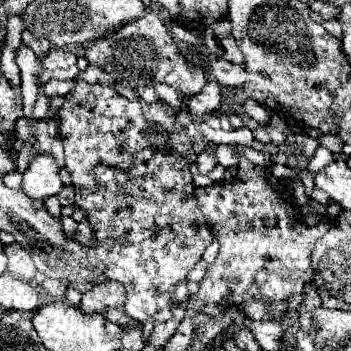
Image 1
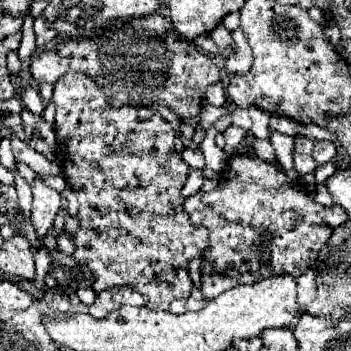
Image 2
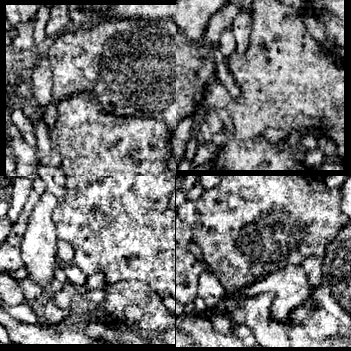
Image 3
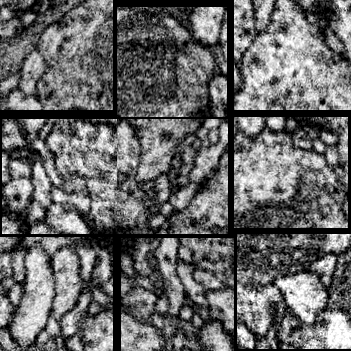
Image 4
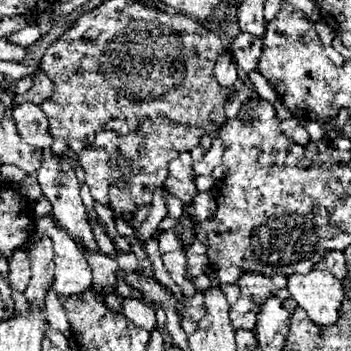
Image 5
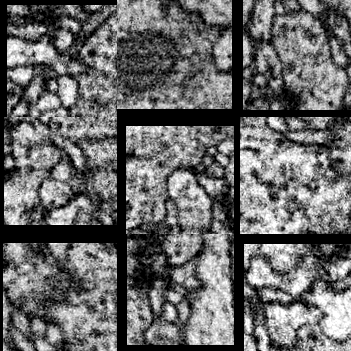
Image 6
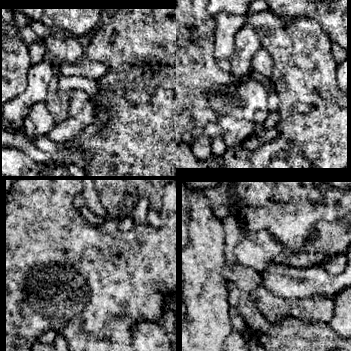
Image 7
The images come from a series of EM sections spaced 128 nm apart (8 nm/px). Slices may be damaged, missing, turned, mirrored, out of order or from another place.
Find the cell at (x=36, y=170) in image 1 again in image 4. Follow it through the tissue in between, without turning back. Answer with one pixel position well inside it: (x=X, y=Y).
(x=31, y=317)

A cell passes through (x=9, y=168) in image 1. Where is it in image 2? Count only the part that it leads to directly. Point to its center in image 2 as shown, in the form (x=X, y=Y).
(x=24, y=191)

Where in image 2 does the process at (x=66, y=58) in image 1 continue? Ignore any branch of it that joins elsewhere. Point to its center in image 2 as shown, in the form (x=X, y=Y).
(x=47, y=68)

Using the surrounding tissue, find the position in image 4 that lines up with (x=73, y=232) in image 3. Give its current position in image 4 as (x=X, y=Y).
(x=73, y=244)

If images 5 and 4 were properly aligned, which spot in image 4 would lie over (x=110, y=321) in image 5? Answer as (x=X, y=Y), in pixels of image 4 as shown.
(x=108, y=317)

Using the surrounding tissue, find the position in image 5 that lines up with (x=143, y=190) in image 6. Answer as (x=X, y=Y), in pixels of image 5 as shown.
(x=134, y=179)

